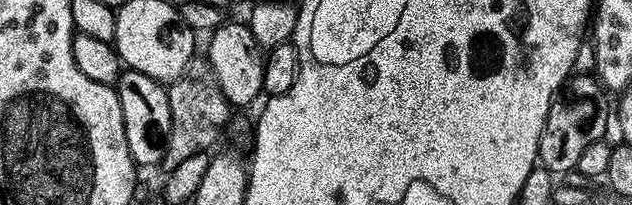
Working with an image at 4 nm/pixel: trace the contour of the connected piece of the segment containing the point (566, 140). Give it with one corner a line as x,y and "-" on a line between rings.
593,73
570,76
554,97
543,123
543,131
539,135
537,160
540,168
562,175
577,167
581,152
589,144
602,140
609,125
611,129
611,101
609,105
608,99
610,100
605,86

